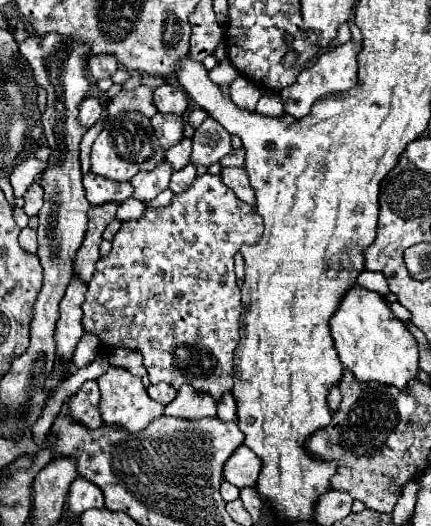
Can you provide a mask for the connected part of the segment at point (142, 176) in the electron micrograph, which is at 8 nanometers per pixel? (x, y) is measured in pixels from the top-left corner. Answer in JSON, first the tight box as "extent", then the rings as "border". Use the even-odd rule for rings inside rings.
{"extent":[131,161,173,201],"border":[[[163,161],[159,163],[153,171],[143,171],[143,173],[137,173],[131,181],[133,181],[133,187],[135,187],[135,199],[139,201],[151,201],[153,197],[157,197],[163,189],[169,187],[169,179],[171,179],[171,173],[173,173],[173,167]]]}

